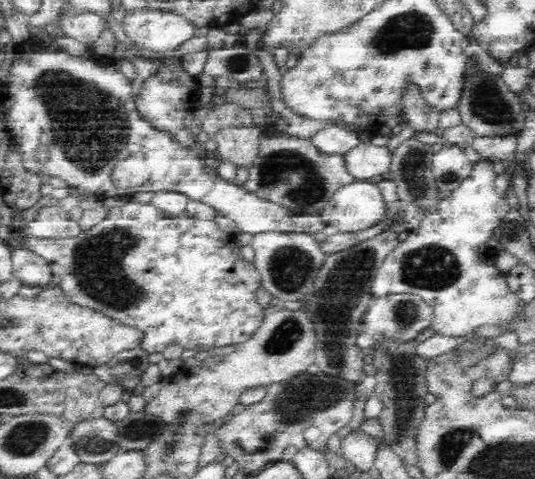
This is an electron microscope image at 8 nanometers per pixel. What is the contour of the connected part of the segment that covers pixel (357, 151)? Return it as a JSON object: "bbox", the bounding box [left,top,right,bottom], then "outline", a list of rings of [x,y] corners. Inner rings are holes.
{"bbox":[347,143,393,180],"outline":[[[371,143],[357,145],[347,154],[349,159],[349,172],[356,179],[367,180],[390,172],[393,163],[393,154],[384,147],[377,147]]]}

